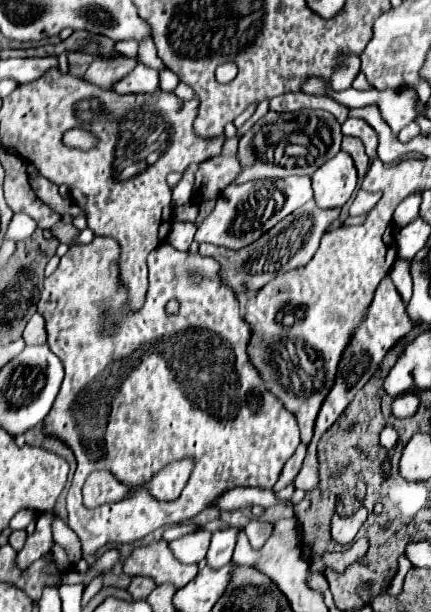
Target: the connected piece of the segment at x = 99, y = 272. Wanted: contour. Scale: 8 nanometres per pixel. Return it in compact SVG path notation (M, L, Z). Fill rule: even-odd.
M94 237L94 241L90 245L72 245L70 251L60 259L58 269L50 277L46 277L44 289L42 289L42 297L38 301L38 313L42 313L44 319L46 319L48 347L60 357L60 361L64 363L64 369L66 369L66 377L62 381L60 393L58 393L50 413L44 419L44 429L46 429L46 433L56 435L62 441L66 441L72 447L72 451L76 455L76 461L78 461L78 469L74 473L70 491L68 491L66 507L68 507L68 517L70 517L68 525L80 537L84 553L94 553L96 549L100 549L106 543L134 543L134 541L150 535L158 527L174 525L174 523L182 523L186 519L192 519L202 509L206 509L214 497L218 497L220 493L224 493L228 489L234 489L234 487L274 487L274 483L276 483L276 479L278 479L286 459L296 451L296 447L300 443L300 431L298 431L296 417L292 413L284 411L282 401L278 397L274 397L266 389L260 373L256 371L256 367L250 361L250 355L246 351L248 341L250 341L250 325L238 313L238 301L236 301L234 291L230 287L224 287L224 283L220 283L216 261L212 257L202 257L198 253L194 253L194 255L180 253L172 245L166 245L166 243L164 243L164 247L156 247L148 255L148 291L146 291L144 305L138 311L130 309L130 297L128 297L128 289L120 281L118 261L120 261L120 245L112 237ZM172 297L176 297L180 301L180 311L176 315L166 315L164 307L166 307L166 303ZM108 311L112 313L112 321L116 325L116 331L112 335L104 335L102 327L100 327L100 325L104 325L104 317L106 317ZM182 459L192 459L194 461L194 469L192 469L188 485L184 487L180 497L174 499L174 501L158 501L156 497L152 497L148 493L148 483L168 463L182 461ZM84 467L104 467L104 469L112 471L120 483L124 483L124 485L128 485L132 489L132 493L128 493L120 503L110 503L110 505L100 505L96 509L86 509L84 503L80 503L82 501Z

